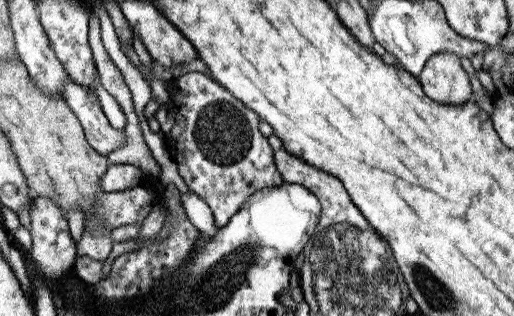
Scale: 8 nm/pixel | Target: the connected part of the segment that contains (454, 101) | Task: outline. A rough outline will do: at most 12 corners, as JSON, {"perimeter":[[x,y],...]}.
{"perimeter":[[454,53],[432,55],[417,76],[443,105],[472,97]]}

